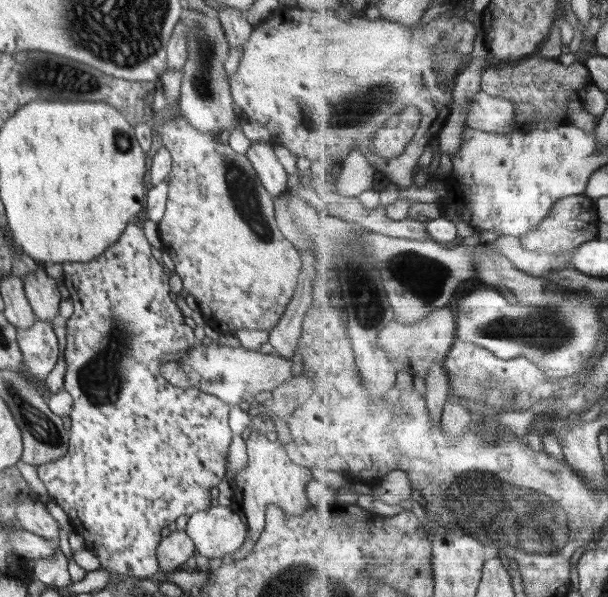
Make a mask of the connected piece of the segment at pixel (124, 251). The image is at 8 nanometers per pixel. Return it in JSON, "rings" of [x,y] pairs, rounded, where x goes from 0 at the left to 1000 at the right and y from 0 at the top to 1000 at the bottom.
{"rings":[[[224,370],[214,372],[204,384],[204,390],[197,394],[197,400],[148,439],[104,441],[104,462],[109,482],[122,506],[122,524],[109,538],[105,588],[109,625],[102,650],[117,660],[122,670],[115,692],[118,712],[115,724],[112,722],[112,757],[89,774],[59,781],[63,797],[74,811],[79,827],[113,864],[122,891],[138,901],[141,918],[163,935],[168,953],[178,953],[188,961],[215,961],[227,968],[245,968],[262,953],[258,918],[266,903],[263,891],[273,884],[273,878],[293,871],[296,864],[311,866],[321,858],[345,851],[349,846],[345,819],[355,817],[373,799],[372,765],[377,764],[377,749],[385,729],[377,712],[380,680],[359,663],[352,663],[352,653],[345,658],[324,655],[324,652],[306,655],[286,647],[270,633],[265,613],[276,608],[276,603],[286,603],[286,593],[304,590],[314,580],[321,580],[327,573],[329,559],[327,554],[317,553],[303,541],[304,531],[289,508],[283,506],[276,454],[266,439],[250,427],[250,412],[240,400],[235,382]]]}

